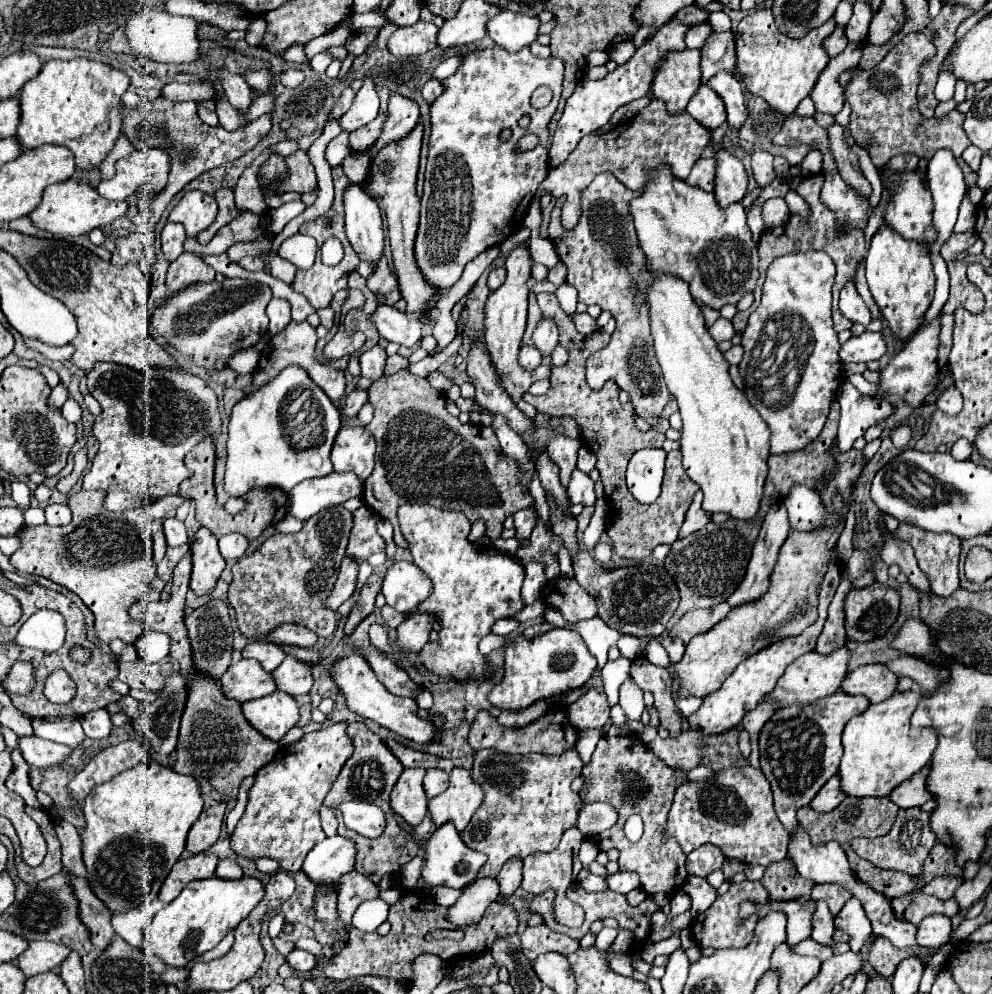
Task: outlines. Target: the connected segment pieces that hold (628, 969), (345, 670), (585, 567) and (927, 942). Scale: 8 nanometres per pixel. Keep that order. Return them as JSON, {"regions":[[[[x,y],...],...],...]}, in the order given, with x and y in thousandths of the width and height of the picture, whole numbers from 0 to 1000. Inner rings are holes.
{"regions":[[[[621,960],[613,962],[615,974],[627,982],[637,982],[637,962],[635,960]]],[[[361,658],[343,660],[339,670],[335,672],[335,682],[337,682],[339,690],[347,696],[351,712],[357,714],[359,718],[363,718],[365,722],[373,722],[373,724],[381,726],[383,730],[393,732],[395,736],[399,736],[411,744],[423,746],[423,748],[433,748],[440,742],[444,742],[444,732],[421,720],[419,704],[393,698],[389,694],[389,690],[385,690],[385,686],[381,686],[381,682],[375,676],[375,672],[371,670],[371,666],[367,662],[363,662]]],[[[585,553],[583,563],[579,565],[579,577],[585,590],[599,600],[603,608],[603,620],[627,638],[637,640],[665,640],[671,632],[671,626],[679,618],[683,610],[683,594],[679,584],[673,577],[667,565],[663,563],[649,563],[643,569],[625,571],[625,573],[611,573],[601,563],[595,561],[589,553]]],[[[940,920],[925,930],[925,948],[935,954],[948,954],[960,942],[960,926],[950,920]]]]}

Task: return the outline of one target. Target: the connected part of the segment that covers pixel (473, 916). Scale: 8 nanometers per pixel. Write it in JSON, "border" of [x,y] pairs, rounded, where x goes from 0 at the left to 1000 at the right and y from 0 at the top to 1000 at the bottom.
{"border":[[[498,881],[482,883],[480,887],[476,887],[468,895],[464,905],[458,911],[454,911],[452,924],[462,934],[470,932],[470,930],[478,930],[488,920],[492,909],[498,907],[502,901],[504,901],[504,889],[502,889],[502,885]]]}

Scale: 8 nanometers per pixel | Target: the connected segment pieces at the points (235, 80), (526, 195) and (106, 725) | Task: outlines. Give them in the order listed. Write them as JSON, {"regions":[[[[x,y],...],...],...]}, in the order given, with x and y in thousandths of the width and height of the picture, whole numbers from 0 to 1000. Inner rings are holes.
{"regions":[[[[220,68],[218,76],[224,82],[224,89],[226,89],[230,103],[240,111],[240,115],[250,115],[250,109],[254,103],[254,91],[246,82],[246,78],[242,74],[234,74],[226,68]]],[[[498,46],[498,48],[480,50],[472,54],[468,64],[460,70],[460,74],[448,80],[448,87],[450,87],[448,95],[440,99],[433,107],[435,135],[433,135],[433,151],[431,151],[429,181],[427,181],[427,195],[425,195],[423,227],[421,227],[419,245],[417,245],[421,272],[425,274],[429,284],[442,294],[450,294],[452,290],[456,290],[466,278],[468,268],[476,260],[480,260],[484,254],[510,241],[522,227],[526,213],[530,215],[544,183],[550,179],[554,171],[552,125],[565,101],[567,76],[569,76],[569,64],[560,58],[544,60],[536,56],[532,48],[520,54],[512,54],[510,50]],[[546,85],[556,87],[558,99],[550,109],[540,111],[534,107],[534,95]],[[528,115],[536,115],[536,135],[544,137],[542,147],[534,153],[522,151],[522,141],[528,135],[532,135],[532,131],[522,127],[522,121]],[[508,129],[516,131],[516,139],[512,143],[506,143],[502,139],[504,131]]],[[[101,712],[101,714],[93,714],[91,718],[81,720],[81,728],[85,732],[85,738],[89,742],[107,742],[113,734],[113,724],[111,718]]]]}

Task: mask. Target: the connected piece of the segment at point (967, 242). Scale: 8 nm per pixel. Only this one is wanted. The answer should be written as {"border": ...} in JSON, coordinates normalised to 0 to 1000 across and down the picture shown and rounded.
{"border":[[[976,231],[972,235],[960,235],[960,239],[956,239],[950,247],[950,260],[954,264],[962,262],[966,256],[970,256],[972,252],[976,252],[982,243],[984,243],[984,233],[982,231]]]}

